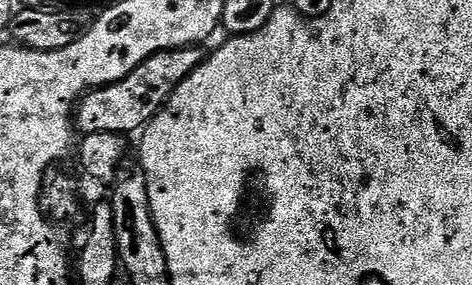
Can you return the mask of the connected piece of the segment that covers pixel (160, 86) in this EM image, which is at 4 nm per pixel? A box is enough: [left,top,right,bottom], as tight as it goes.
[75,46,202,134]

